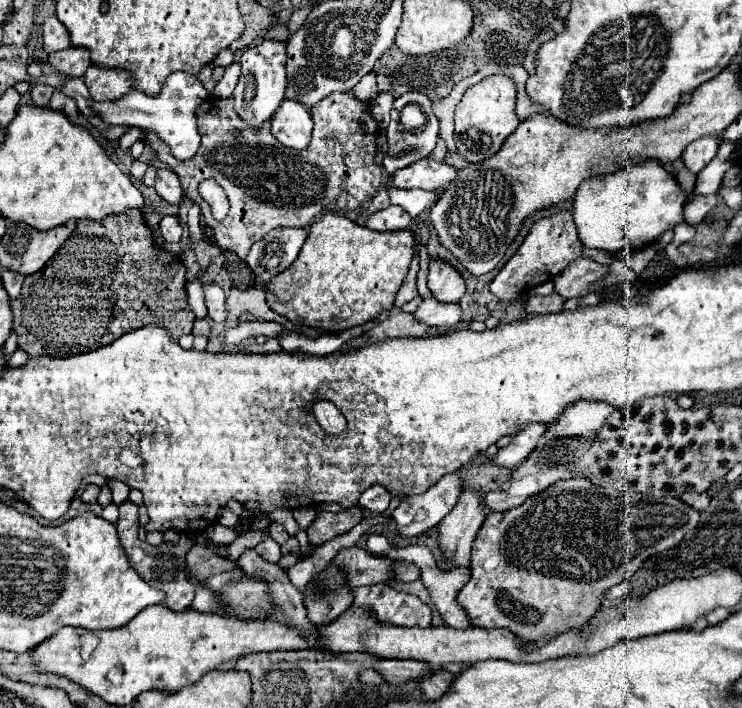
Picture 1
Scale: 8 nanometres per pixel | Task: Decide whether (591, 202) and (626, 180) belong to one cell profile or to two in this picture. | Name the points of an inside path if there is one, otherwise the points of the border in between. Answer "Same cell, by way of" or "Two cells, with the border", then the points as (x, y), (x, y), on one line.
Same cell, by way of (609, 194)

